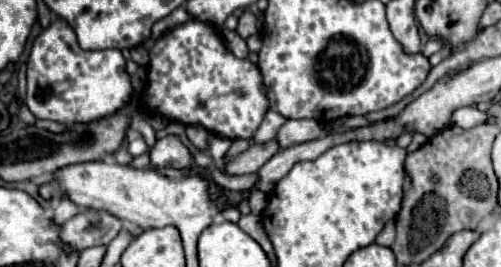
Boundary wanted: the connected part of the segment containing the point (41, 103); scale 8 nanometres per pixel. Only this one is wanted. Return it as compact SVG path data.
M55 19L33 43L33 55L27 61L27 105L37 119L53 119L61 123L89 123L127 105L131 75L119 49L83 51L75 31L67 21Z

